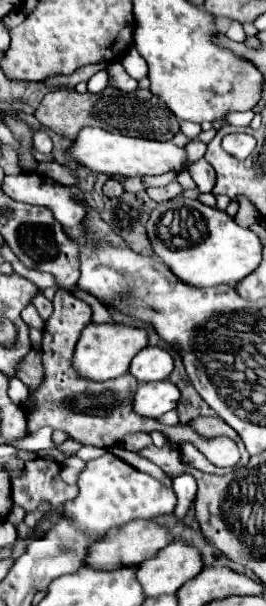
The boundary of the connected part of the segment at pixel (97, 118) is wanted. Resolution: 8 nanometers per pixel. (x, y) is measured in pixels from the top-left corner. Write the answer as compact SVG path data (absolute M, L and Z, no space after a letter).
M107 88L107 102L99 100L101 94L79 94L75 90L65 90L57 94L57 106L53 106L53 92L49 92L35 110L35 118L55 134L61 134L69 140L73 140L85 126L99 126L111 132L123 132L125 136L139 136L149 140L171 140L179 132L179 122L173 112L149 90L137 88L135 92L125 94L117 88Z

